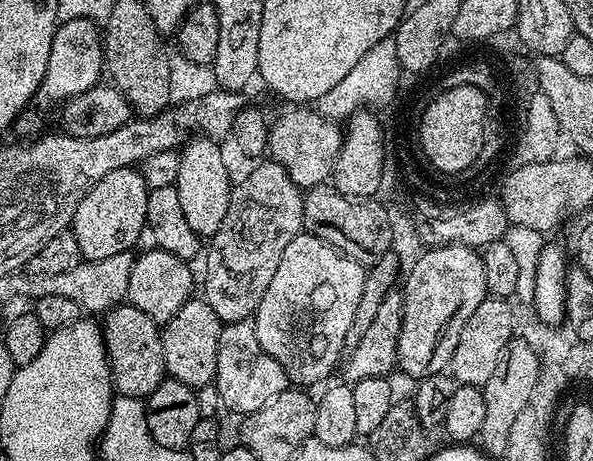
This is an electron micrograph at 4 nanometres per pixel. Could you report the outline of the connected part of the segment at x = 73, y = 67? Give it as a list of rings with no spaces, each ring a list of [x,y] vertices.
[[[87,17],[60,20],[53,35],[53,47],[49,47],[49,67],[45,67],[45,79],[35,92],[34,104],[47,109],[54,101],[59,103],[77,96],[81,91],[89,91],[94,85],[100,84],[104,73],[105,62],[100,26]]]

